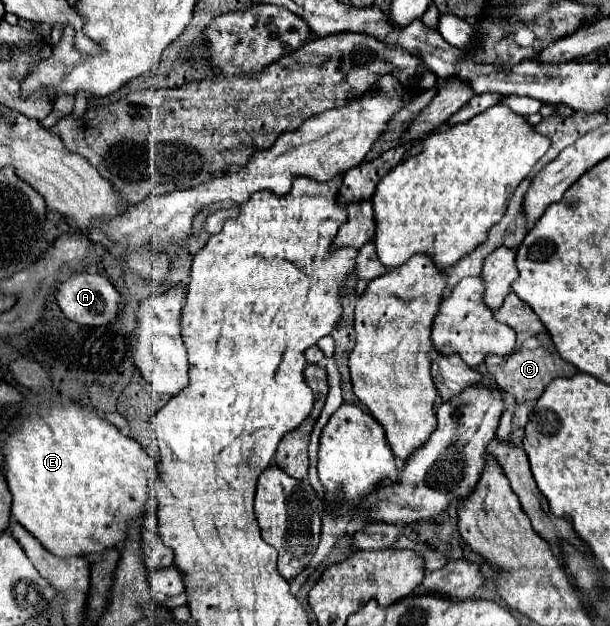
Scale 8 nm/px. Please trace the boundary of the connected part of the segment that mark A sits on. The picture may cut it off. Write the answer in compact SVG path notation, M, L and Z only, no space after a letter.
M78 273L70 277L58 287L56 299L58 299L62 313L70 321L76 321L78 325L86 325L86 327L108 325L116 317L118 307L120 307L120 293L114 289L114 285L106 277L98 273Z

